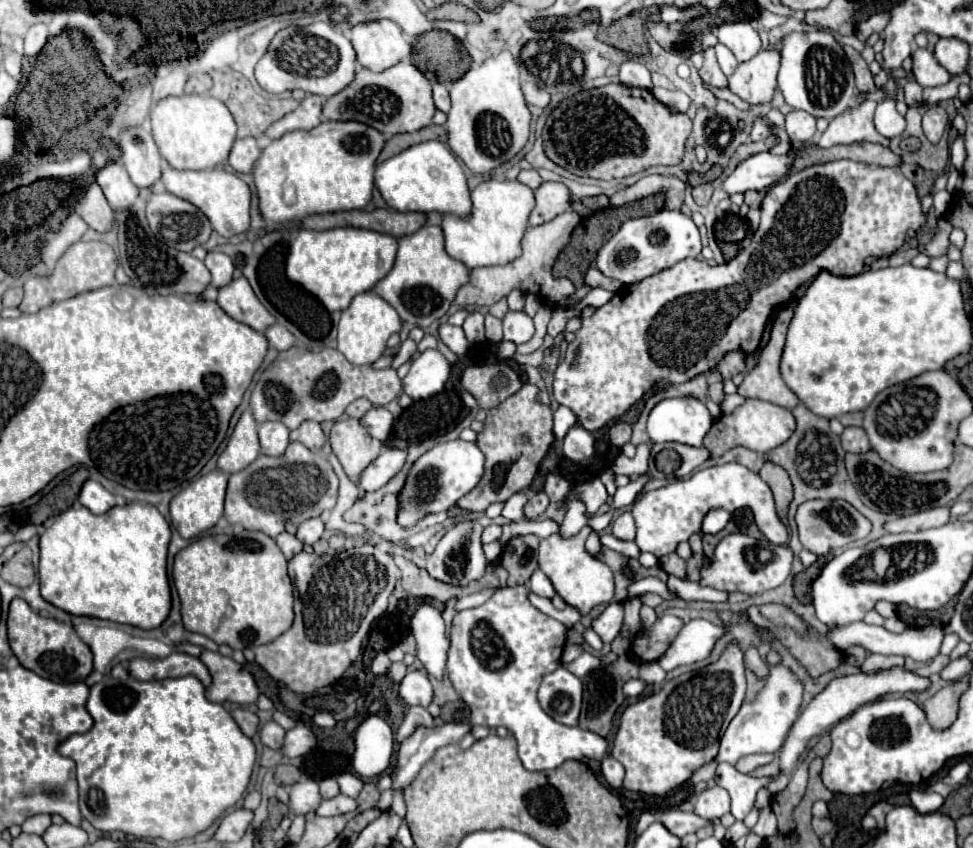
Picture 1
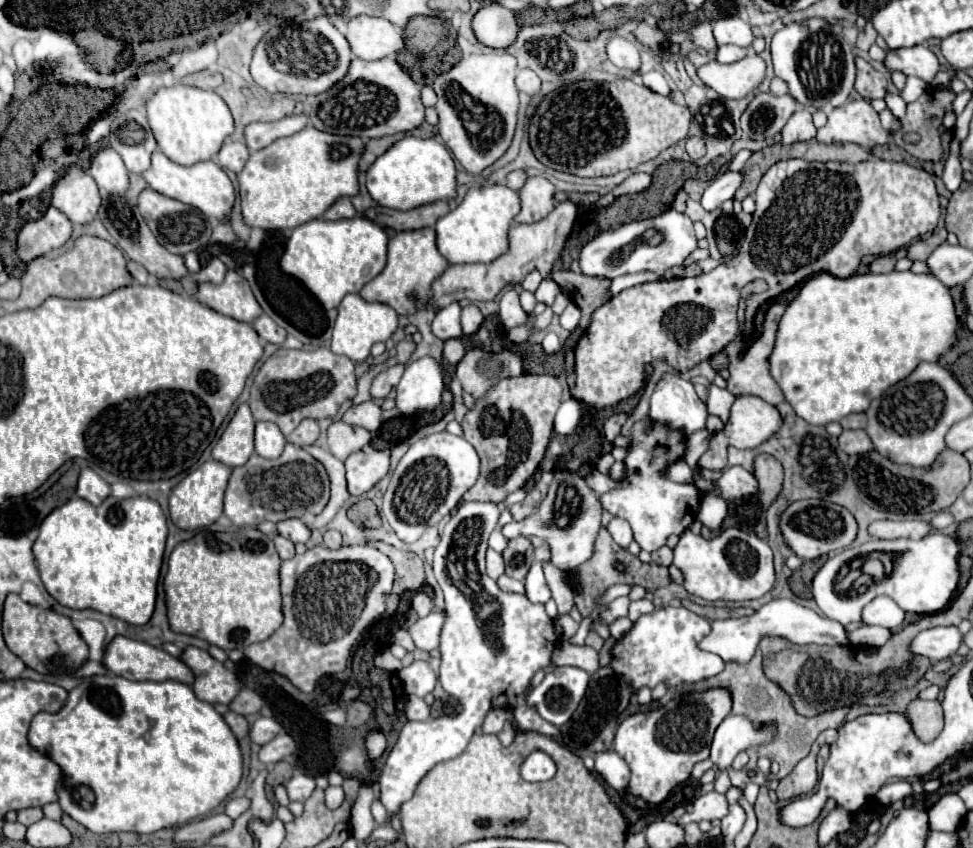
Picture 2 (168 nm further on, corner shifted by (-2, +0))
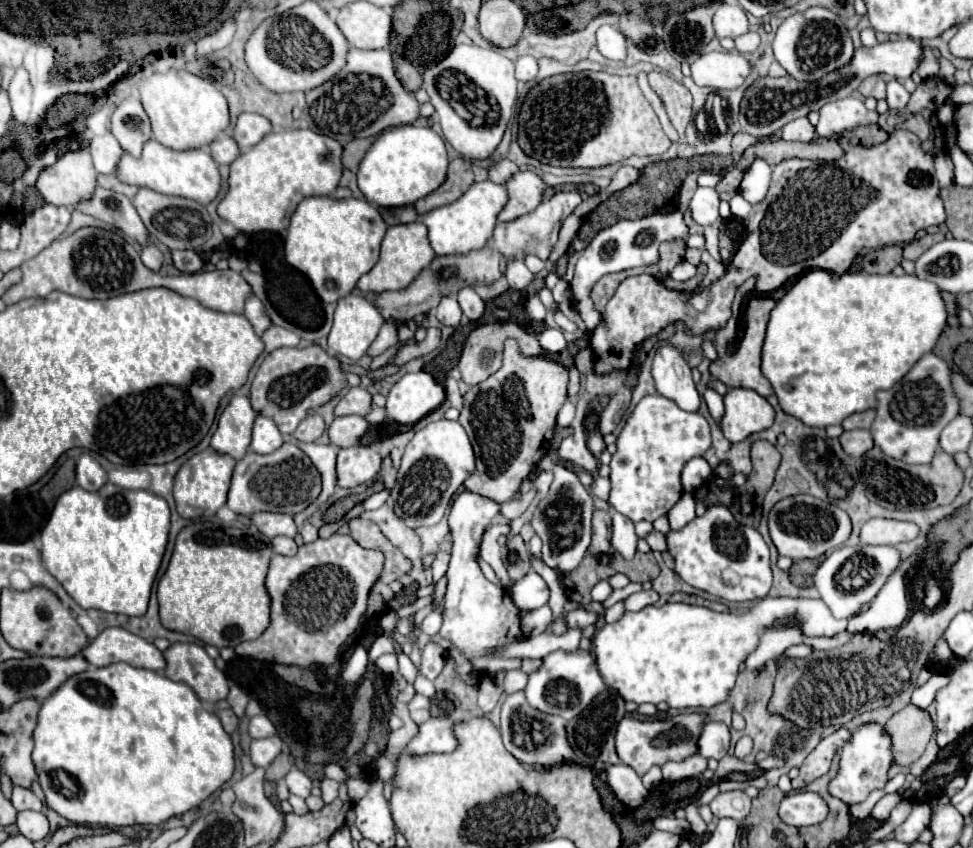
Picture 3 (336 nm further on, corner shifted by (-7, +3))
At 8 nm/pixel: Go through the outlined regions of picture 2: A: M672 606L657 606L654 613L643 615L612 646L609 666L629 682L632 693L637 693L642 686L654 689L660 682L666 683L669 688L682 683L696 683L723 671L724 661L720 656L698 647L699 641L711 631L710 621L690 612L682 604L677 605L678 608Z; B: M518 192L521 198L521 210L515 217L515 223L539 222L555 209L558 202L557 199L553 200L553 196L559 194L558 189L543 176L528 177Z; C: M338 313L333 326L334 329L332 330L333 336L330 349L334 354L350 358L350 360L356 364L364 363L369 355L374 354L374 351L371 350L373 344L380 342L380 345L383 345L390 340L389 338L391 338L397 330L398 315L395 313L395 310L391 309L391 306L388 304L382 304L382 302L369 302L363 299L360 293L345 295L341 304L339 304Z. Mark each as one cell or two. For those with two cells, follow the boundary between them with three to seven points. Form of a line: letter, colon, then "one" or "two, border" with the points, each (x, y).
A: one
B: one
C: one

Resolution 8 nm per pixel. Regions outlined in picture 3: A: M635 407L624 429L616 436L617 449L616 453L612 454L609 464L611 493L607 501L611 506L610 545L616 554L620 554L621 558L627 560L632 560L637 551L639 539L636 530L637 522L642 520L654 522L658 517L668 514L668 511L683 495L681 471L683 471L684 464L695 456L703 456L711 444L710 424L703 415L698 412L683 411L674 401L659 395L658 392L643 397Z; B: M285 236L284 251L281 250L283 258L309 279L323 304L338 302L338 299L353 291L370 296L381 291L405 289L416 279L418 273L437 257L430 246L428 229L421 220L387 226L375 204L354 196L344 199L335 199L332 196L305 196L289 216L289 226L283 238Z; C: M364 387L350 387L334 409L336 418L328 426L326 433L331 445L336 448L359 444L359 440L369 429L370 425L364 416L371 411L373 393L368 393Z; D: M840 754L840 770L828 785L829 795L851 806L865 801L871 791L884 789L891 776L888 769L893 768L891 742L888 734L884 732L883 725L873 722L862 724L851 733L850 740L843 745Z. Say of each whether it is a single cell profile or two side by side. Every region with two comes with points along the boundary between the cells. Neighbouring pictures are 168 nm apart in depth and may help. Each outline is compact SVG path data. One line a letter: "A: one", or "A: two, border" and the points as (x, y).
A: two, border (611, 509), (627, 516), (635, 525)
B: two, border (387, 226), (380, 243), (378, 257), (375, 263), (357, 280), (355, 283), (356, 290)
C: two, border (363, 416), (359, 414), (346, 414), (336, 417)
D: one

